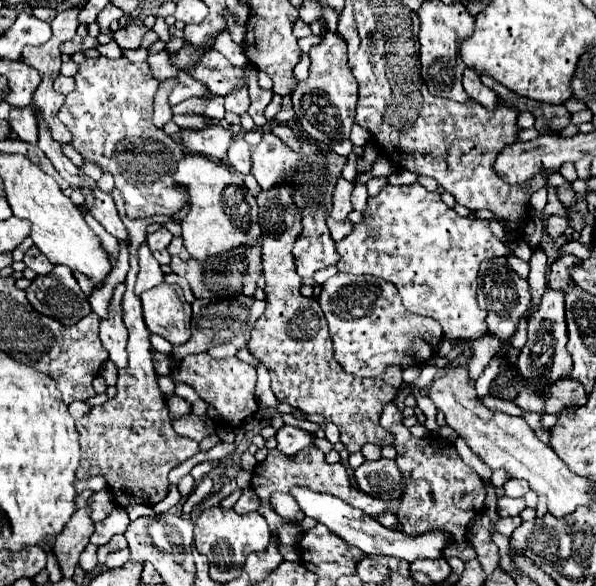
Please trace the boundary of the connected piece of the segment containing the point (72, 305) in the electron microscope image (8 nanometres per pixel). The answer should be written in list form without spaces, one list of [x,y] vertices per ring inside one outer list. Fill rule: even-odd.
[[[53,265],[51,273],[37,277],[25,291],[35,311],[57,319],[63,325],[73,325],[91,311],[89,301],[69,267]]]

